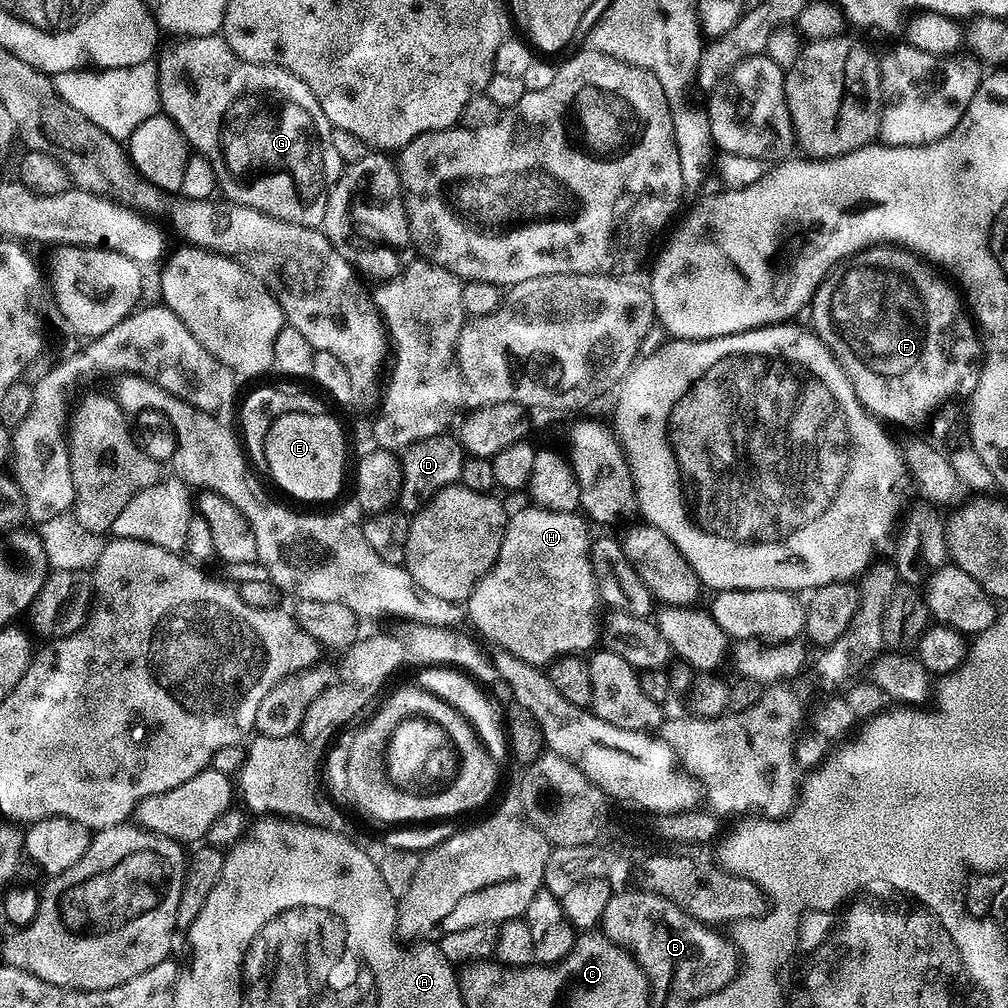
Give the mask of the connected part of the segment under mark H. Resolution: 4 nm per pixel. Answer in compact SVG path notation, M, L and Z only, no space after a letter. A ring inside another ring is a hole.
M527 506L520 508L515 513L509 515L508 525L504 527L504 537L502 546L498 550L498 558L494 566L480 579L478 586L474 586L472 593L468 595L466 601L466 616L472 624L489 640L490 643L496 644L497 649L514 654L514 658L522 658L522 662L535 664L537 666L548 666L557 658L564 656L575 656L577 654L588 654L597 647L598 644L598 620L596 624L596 604L598 605L598 593L596 590L596 579L592 569L592 541L593 533L588 533L590 524L583 515L576 512L555 512L546 508Z

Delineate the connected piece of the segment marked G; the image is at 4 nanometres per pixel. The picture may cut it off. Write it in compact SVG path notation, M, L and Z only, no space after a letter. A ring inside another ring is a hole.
M220 34L190 36L177 39L172 43L176 44L170 45L169 48L161 47L154 60L158 70L160 107L163 115L169 116L175 122L189 145L199 155L207 158L210 166L214 166L219 191L225 192L229 196L227 199L232 204L244 204L248 208L257 208L259 212L265 212L268 216L275 216L277 220L285 220L291 224L301 224L307 228L320 228L324 223L324 215L326 214L328 190L334 186L334 182L340 177L342 165L338 153L335 152L334 146L330 143L332 124L326 118L326 114L322 114L322 106L318 106L318 98L314 98L314 94L310 94L310 86L306 86L306 82L302 82L302 78L298 78L290 70L279 68L276 64L255 64L238 58L238 54L234 54L234 50L230 50L230 46Z

